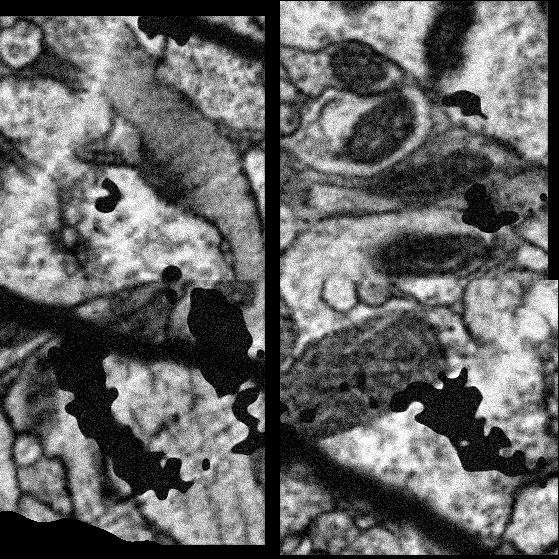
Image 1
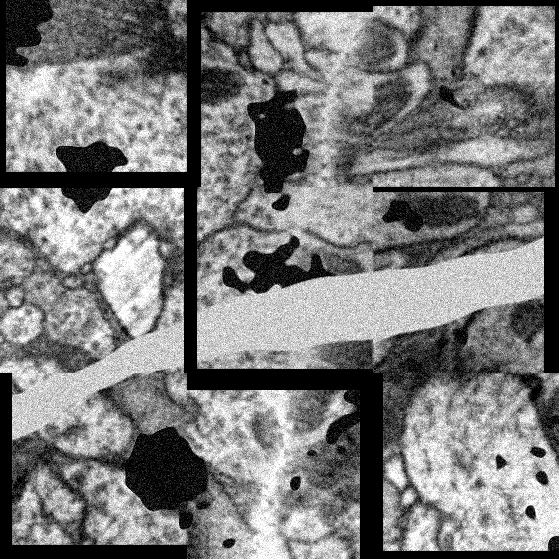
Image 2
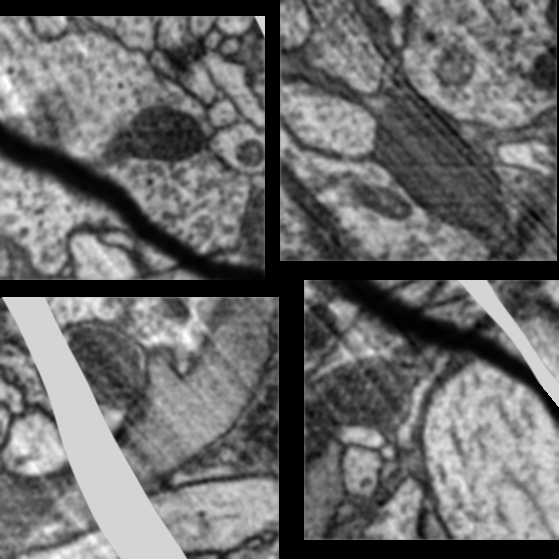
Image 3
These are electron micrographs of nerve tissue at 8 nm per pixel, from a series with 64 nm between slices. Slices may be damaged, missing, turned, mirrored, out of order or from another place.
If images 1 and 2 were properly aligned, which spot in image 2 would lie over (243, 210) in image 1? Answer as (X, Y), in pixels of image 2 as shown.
(242, 550)

